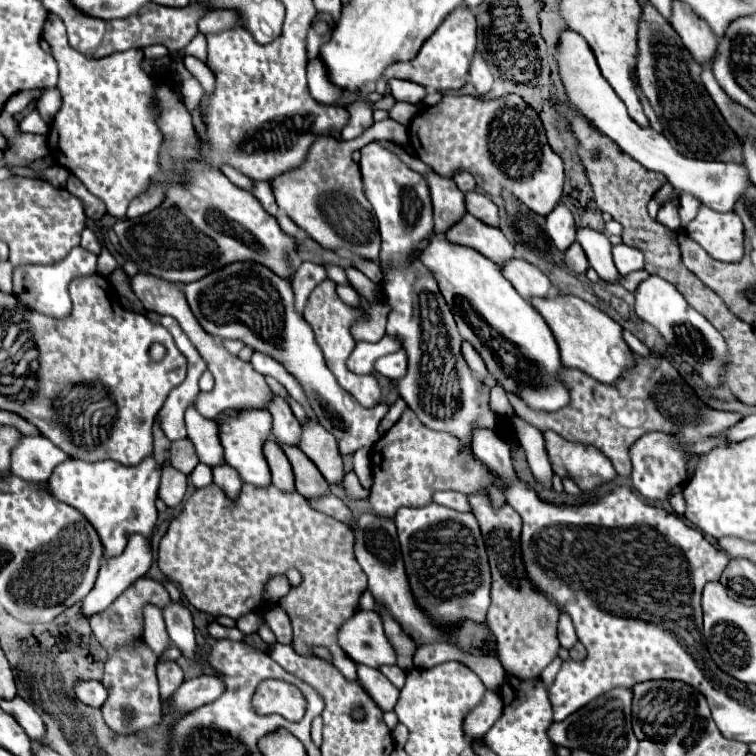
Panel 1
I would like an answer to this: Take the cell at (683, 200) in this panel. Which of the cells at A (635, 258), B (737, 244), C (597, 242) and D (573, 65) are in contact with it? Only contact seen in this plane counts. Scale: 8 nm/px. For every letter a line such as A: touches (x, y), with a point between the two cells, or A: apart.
A: apart
B: touches (694, 218)
C: apart
D: touches (690, 194)

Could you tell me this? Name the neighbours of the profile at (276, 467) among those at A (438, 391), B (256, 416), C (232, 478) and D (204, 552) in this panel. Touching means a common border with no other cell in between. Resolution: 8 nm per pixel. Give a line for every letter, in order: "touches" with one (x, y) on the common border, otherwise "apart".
A: apart
B: touches (266, 460)
C: apart
D: touches (280, 488)

